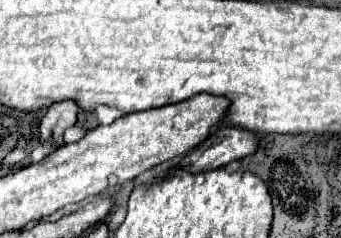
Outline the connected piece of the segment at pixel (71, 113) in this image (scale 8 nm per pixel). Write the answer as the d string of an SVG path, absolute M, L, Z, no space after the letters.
M71 99L53 103L51 107L47 107L47 111L41 119L41 127L39 127L41 141L53 139L55 143L61 143L63 131L77 121L77 111L79 111L79 107Z

